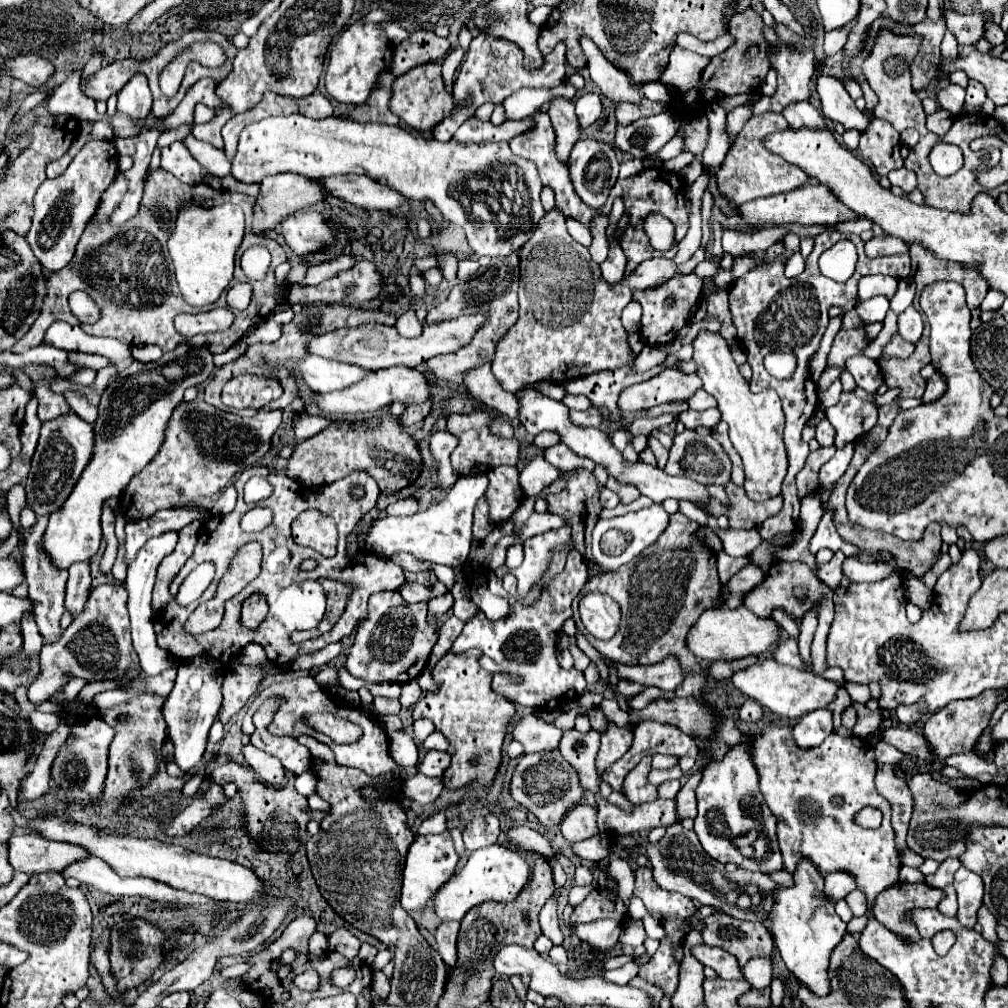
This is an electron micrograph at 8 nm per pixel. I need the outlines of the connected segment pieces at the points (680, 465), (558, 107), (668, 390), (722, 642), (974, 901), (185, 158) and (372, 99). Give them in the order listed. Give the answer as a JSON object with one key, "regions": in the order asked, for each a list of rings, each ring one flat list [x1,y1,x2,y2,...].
{"regions":[[[684,430,674,436,664,472,694,478,702,484,714,482,724,486,730,480,730,468,730,458,712,436,698,436,694,430]],[[566,98,552,100,548,114,550,114,554,130,556,130,556,154,558,154,560,162,566,164,566,158,570,158,570,150,574,148,574,144,580,138,578,116,574,112,572,102,568,102]],[[666,368,658,376,622,390,618,406,622,412,634,414,636,410,654,408,666,402,688,402,700,388,702,380,698,374,684,374,676,368]],[[710,608,706,610,688,632,688,648,698,660,716,662,716,660,740,660,746,656,762,656,772,652,780,642,782,630,774,618,760,618,748,608]],[[964,866,954,874,954,886,958,892,958,920,968,930,976,924,976,912,982,906,982,894,984,894,984,882,978,874,972,870,966,870]],[[182,140,174,142,161,149,161,168,168,172,172,172,180,182,184,184,200,184,200,174,202,174,202,166,198,164,198,160,190,154,190,150,186,148,186,144]],[[390,70,380,72,378,84,370,92,368,100,364,104,354,106,348,112,348,118,350,120,356,120,356,122,362,122,362,124,388,124,388,126,394,124,396,126,398,124,398,118,388,108,392,82,394,82,394,74]]]}

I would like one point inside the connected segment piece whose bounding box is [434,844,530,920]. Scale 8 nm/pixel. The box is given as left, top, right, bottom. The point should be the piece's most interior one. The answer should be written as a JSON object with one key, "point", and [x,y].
{"point":[495,873]}

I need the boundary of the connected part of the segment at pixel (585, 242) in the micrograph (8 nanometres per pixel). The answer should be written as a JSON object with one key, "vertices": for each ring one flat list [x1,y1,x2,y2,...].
{"vertices":[[572,218,566,219,567,230,569,234,585,247,589,247,592,241,592,236,588,228,581,224,580,222,576,222,576,220]]}

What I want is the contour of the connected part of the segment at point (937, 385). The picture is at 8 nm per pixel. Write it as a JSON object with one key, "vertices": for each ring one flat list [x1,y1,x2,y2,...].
{"vertices":[[936,372,934,376,928,378,928,386,926,386,926,392,924,392,922,400,924,400,924,402,934,402,934,400,938,400,944,392,946,392,946,380,942,378,942,374]]}

